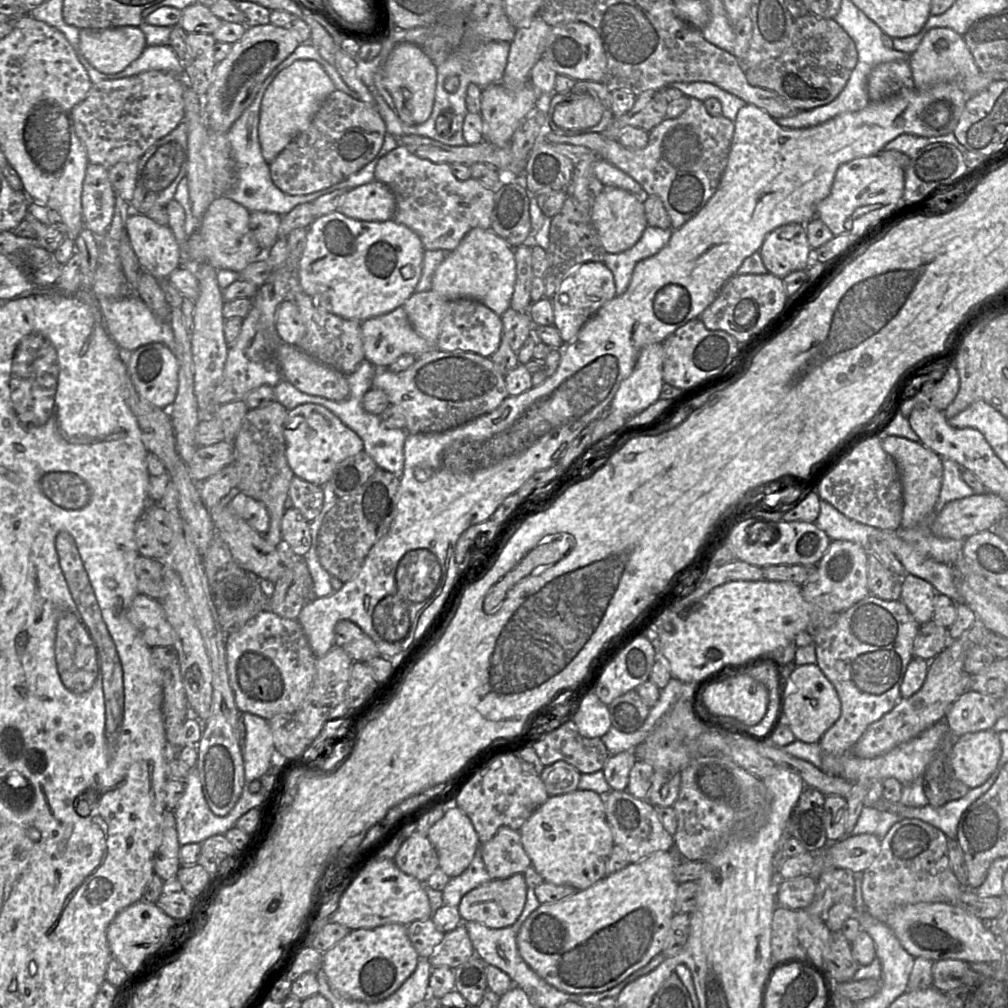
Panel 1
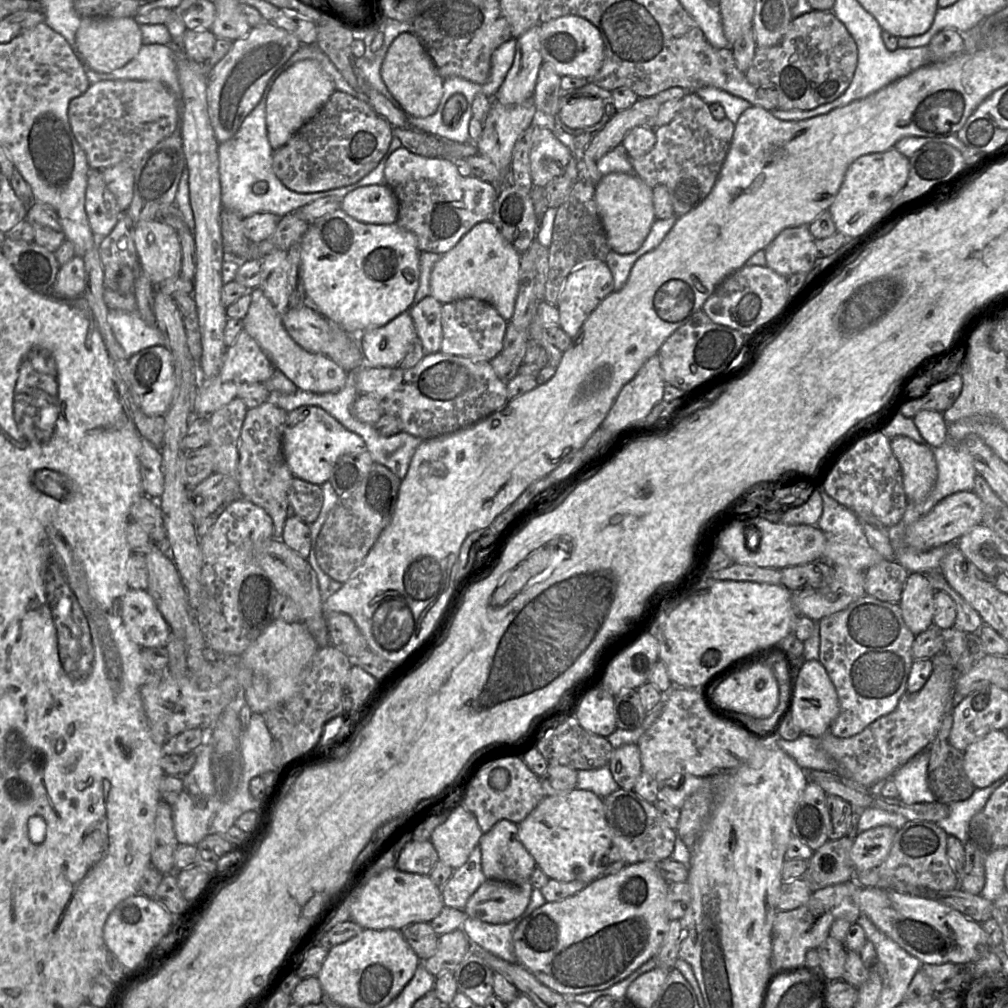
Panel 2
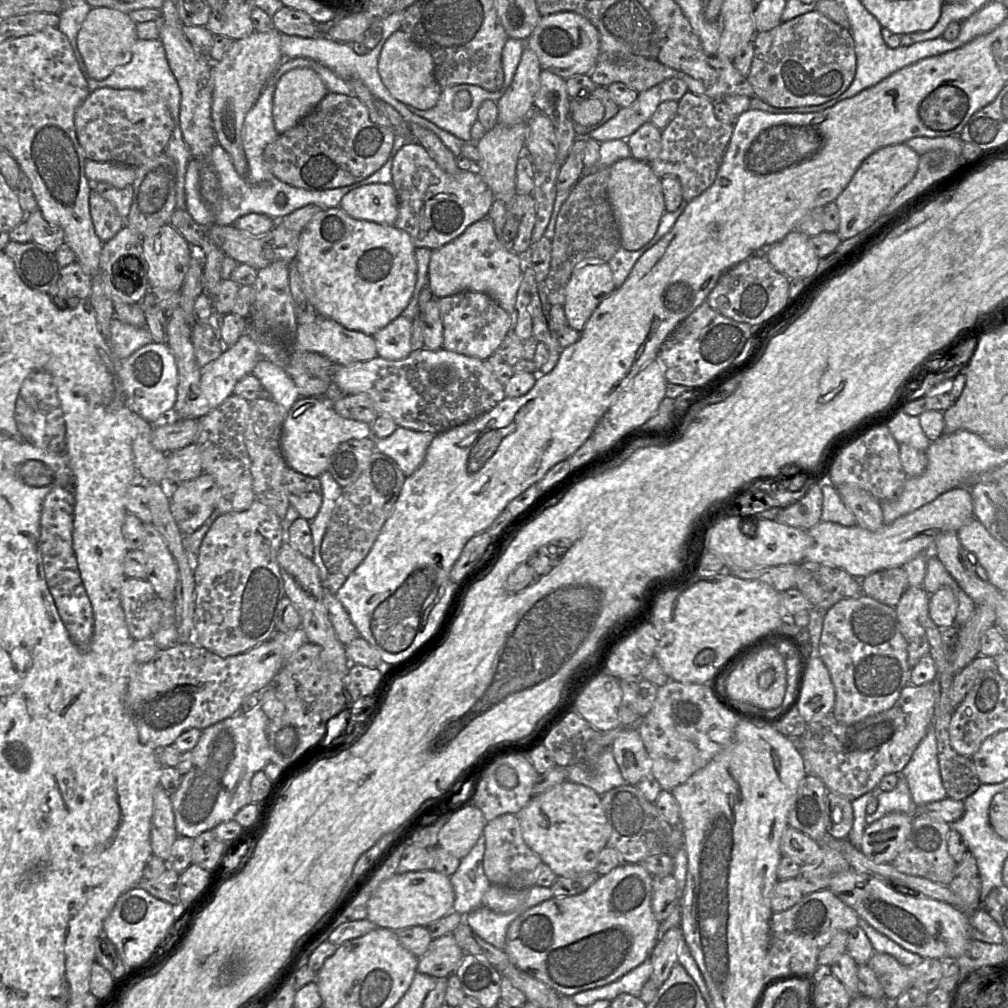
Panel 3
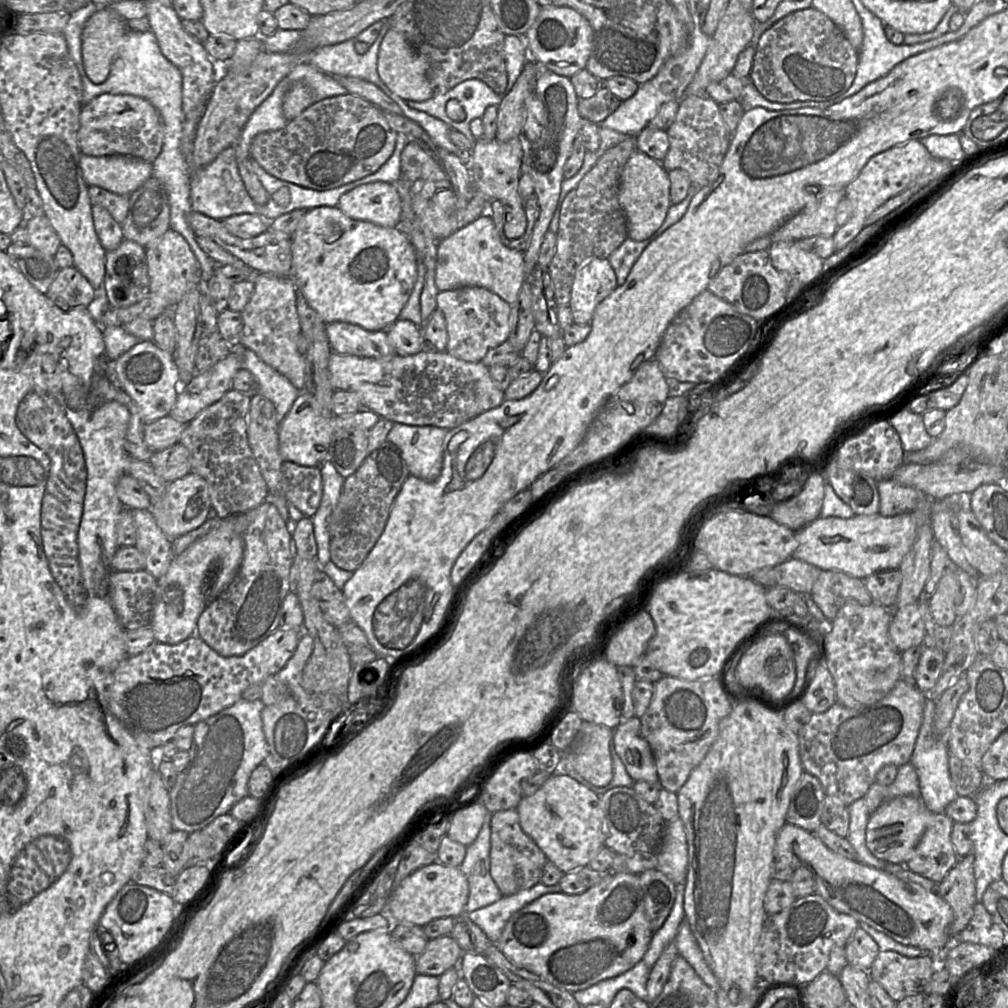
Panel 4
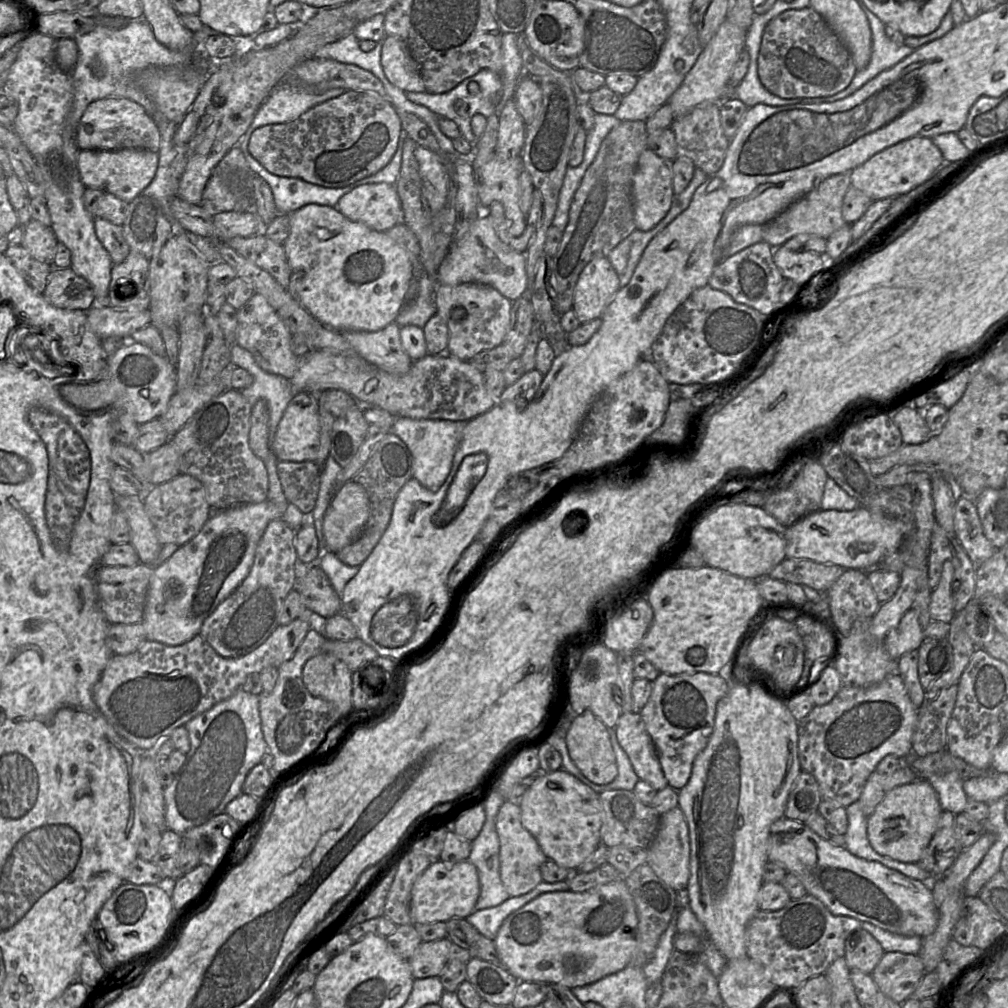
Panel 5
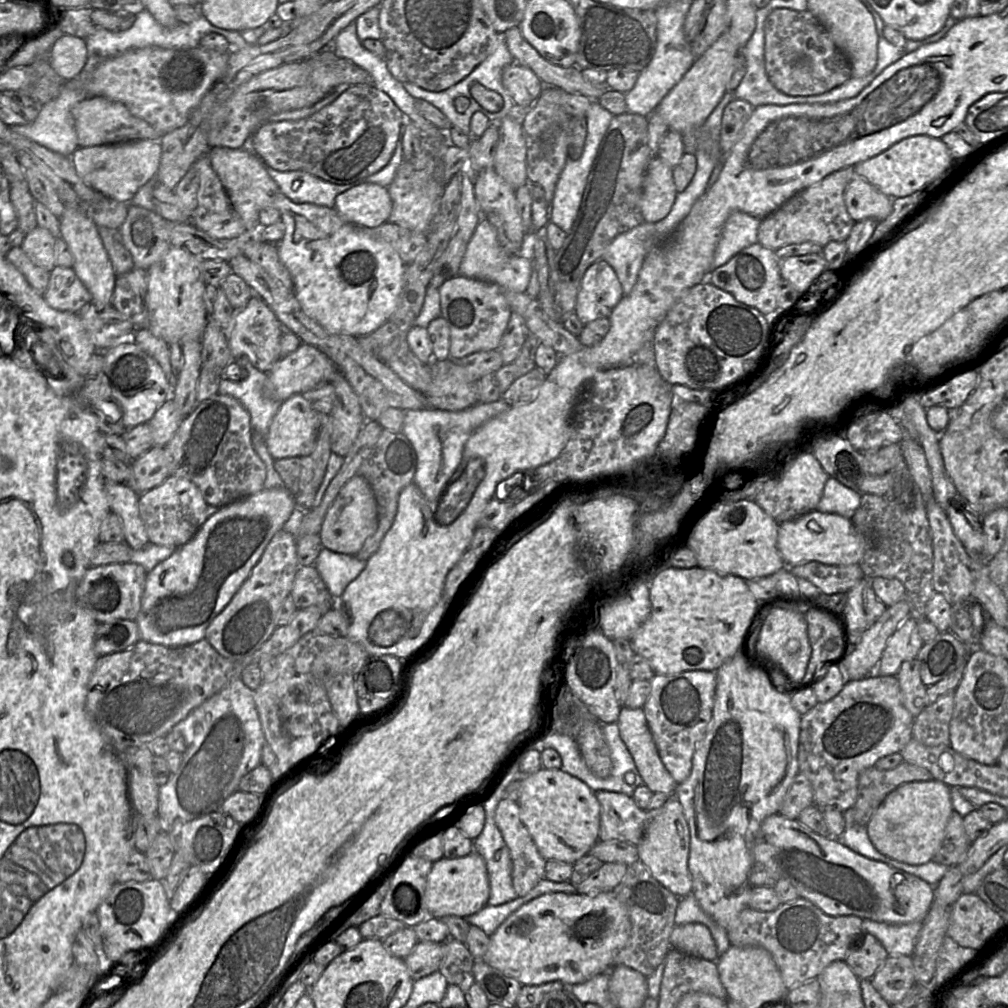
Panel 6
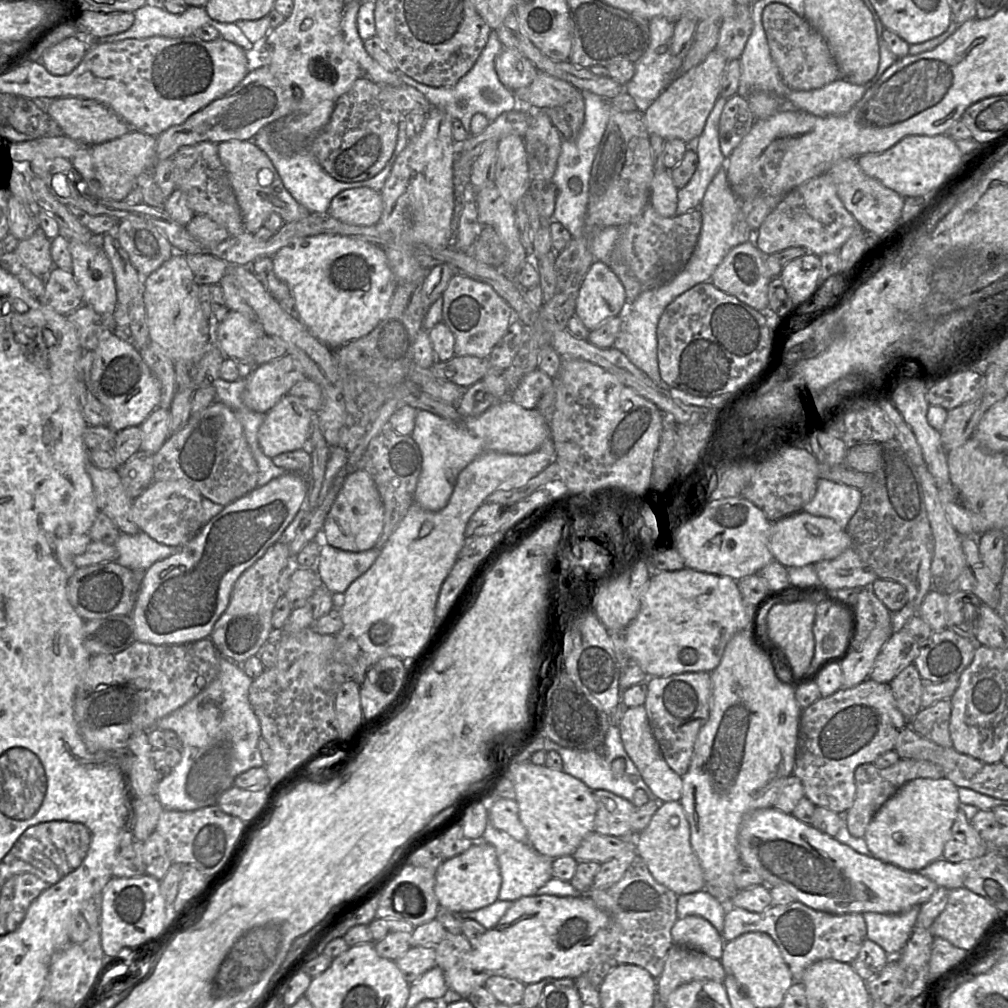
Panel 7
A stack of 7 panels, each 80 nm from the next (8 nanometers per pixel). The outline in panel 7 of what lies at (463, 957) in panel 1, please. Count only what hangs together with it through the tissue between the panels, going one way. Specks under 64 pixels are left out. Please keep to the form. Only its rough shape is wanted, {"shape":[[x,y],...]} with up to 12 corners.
{"shape":[[412,946],[395,963],[411,984],[436,966],[434,947]]}

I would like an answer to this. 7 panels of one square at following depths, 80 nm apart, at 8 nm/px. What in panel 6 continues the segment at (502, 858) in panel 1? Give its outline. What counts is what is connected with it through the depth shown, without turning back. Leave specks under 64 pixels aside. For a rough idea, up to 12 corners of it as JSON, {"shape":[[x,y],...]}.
{"shape":[[502,799],[495,822],[510,851],[513,887],[523,897],[546,879],[517,802]]}

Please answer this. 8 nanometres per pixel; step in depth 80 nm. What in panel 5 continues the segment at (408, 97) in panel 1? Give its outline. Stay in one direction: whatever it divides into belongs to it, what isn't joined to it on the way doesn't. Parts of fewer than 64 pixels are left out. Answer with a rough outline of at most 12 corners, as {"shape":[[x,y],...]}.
{"shape":[[386,36],[381,66],[404,92],[425,92],[403,41]]}

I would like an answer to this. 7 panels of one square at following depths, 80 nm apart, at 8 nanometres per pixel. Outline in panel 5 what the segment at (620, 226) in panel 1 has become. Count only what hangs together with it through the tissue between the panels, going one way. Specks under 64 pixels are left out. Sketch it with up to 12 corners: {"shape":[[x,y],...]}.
{"shape":[[646,148],[632,182],[636,229],[667,215],[670,163]]}

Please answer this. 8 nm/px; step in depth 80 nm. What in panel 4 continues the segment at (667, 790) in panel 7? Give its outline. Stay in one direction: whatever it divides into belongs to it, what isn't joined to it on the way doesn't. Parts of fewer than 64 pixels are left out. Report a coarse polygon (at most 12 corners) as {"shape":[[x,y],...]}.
{"shape":[[634,716],[613,744],[634,781],[658,783],[653,752]]}

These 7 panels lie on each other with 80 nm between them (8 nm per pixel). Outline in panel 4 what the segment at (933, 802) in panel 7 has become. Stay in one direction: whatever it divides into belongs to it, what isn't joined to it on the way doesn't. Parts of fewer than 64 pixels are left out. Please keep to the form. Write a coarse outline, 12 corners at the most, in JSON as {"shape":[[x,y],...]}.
{"shape":[[898,796],[870,815],[866,845],[904,864],[933,813]]}

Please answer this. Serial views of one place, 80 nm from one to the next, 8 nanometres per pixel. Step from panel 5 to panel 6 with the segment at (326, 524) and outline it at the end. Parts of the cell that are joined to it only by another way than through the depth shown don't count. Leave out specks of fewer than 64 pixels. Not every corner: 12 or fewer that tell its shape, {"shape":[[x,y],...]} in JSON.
{"shape":[[356,474],[329,507],[323,548],[355,556],[376,532],[375,495]]}

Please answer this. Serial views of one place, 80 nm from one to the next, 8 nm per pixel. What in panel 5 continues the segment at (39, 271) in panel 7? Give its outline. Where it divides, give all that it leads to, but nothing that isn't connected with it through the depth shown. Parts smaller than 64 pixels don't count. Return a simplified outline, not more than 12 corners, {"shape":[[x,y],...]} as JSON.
{"shape":[[34,219],[21,245],[36,260],[52,264],[57,237]]}

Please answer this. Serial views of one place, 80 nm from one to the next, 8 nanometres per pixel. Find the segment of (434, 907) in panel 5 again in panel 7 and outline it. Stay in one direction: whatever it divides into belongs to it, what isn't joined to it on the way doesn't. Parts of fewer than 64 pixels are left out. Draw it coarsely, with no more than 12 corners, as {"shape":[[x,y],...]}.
{"shape":[[475,841],[435,872],[439,905],[476,911],[498,900],[497,853]]}

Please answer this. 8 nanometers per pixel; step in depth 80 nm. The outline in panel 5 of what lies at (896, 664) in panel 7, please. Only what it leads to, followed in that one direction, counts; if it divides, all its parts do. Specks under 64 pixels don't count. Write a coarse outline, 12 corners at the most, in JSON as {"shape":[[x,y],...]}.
{"shape":[[910,608],[886,635],[892,659],[918,650],[924,641],[917,612]]}

